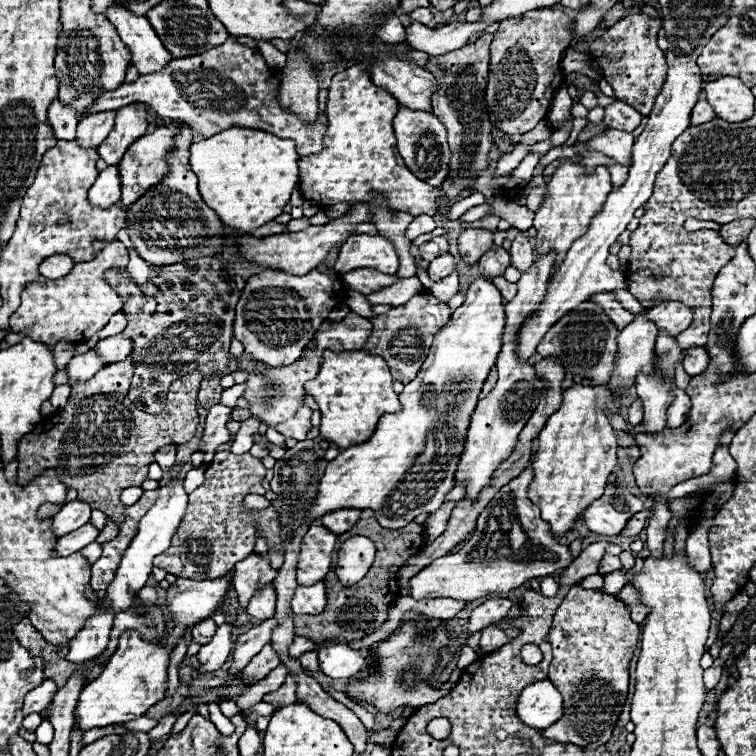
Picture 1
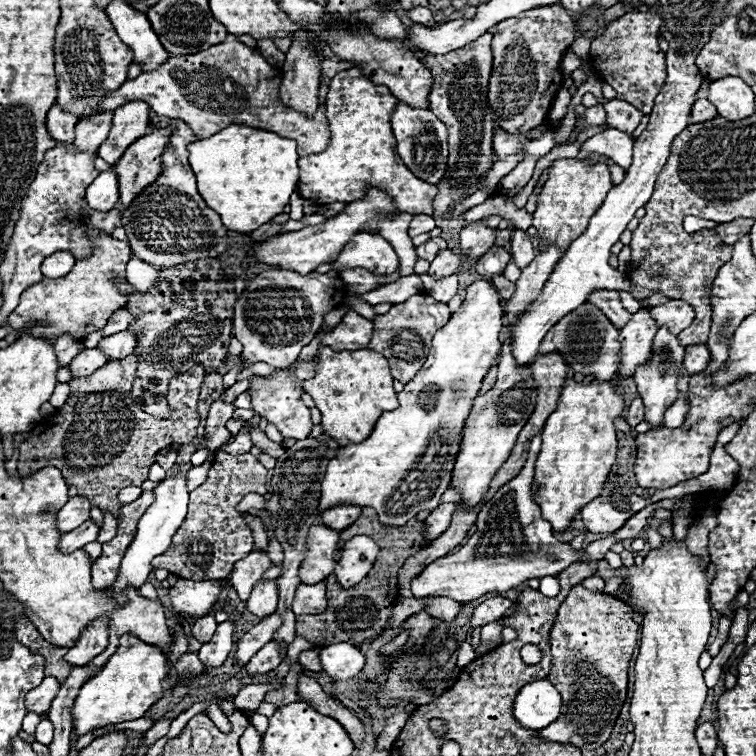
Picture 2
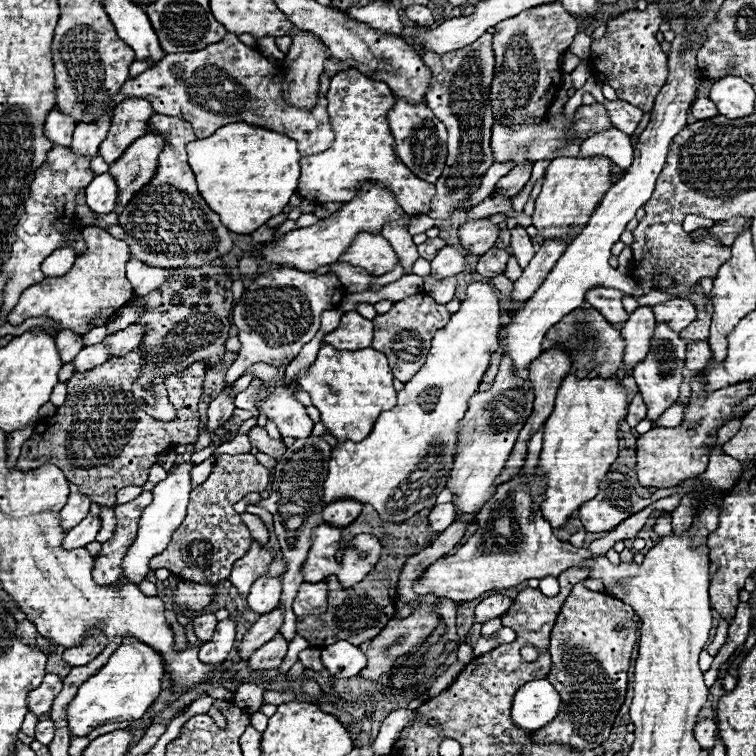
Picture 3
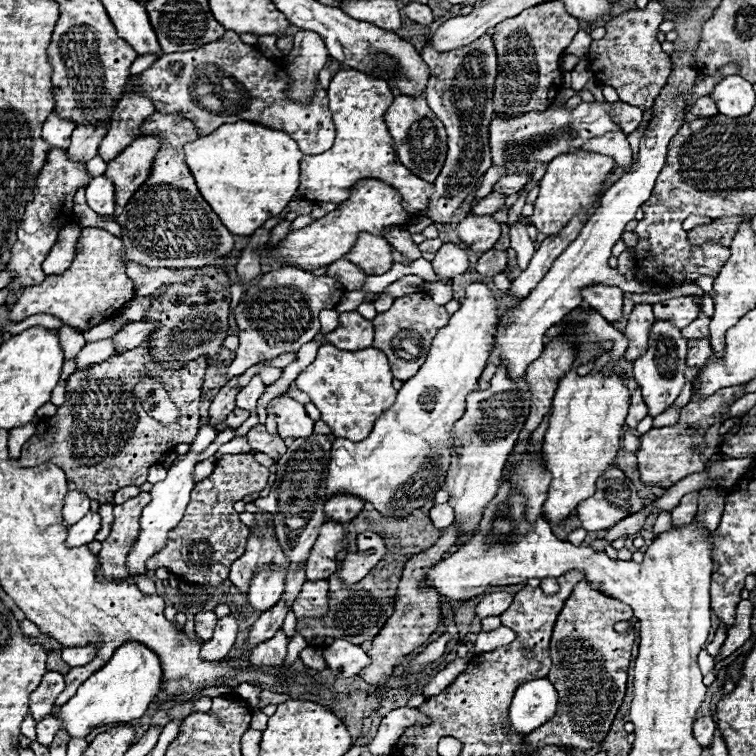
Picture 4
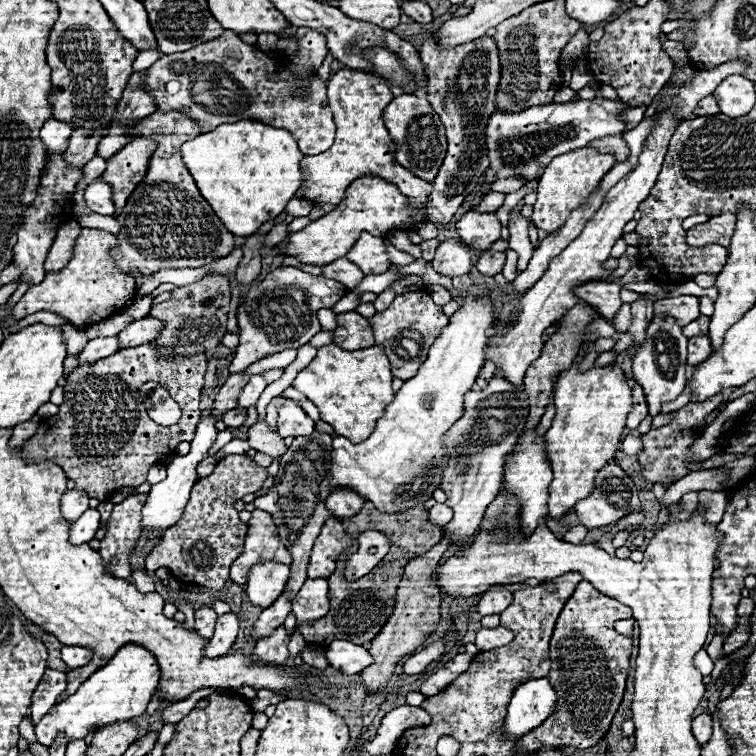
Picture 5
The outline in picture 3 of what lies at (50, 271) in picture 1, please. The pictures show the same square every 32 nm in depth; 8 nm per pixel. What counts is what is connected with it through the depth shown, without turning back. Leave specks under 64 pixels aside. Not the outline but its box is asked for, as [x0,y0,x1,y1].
[42,248,76,278]

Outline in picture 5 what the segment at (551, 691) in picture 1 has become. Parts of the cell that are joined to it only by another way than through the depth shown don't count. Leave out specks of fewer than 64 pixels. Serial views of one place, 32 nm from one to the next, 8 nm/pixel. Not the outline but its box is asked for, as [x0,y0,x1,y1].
[504,678,556,736]

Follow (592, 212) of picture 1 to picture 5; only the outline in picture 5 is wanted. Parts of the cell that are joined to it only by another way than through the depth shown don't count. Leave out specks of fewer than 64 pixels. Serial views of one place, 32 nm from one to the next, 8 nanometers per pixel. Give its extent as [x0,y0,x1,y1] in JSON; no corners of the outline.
[530,148,616,234]

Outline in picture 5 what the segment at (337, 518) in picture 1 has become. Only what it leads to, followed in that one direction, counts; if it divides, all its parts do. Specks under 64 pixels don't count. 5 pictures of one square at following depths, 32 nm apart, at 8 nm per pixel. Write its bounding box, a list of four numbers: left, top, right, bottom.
[326,488,364,522]

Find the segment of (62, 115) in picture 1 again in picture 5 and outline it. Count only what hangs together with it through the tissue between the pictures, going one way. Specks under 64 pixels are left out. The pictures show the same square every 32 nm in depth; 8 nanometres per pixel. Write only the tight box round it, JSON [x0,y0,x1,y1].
[40,118,72,152]

